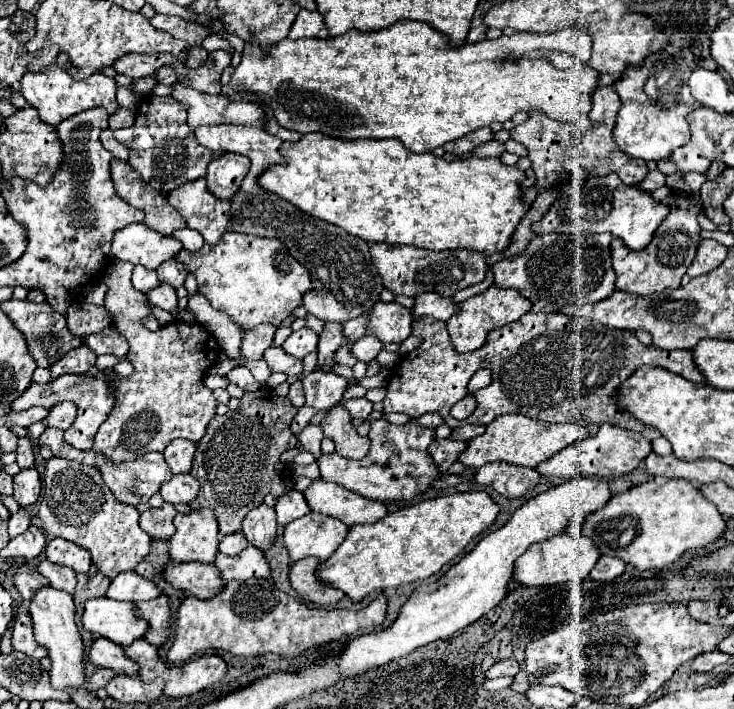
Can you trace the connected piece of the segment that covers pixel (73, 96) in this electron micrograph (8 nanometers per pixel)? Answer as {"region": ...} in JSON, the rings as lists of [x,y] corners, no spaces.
{"region":[[[60,54],[56,58],[56,70],[54,72],[50,72],[50,74],[28,72],[20,80],[20,94],[28,100],[30,106],[38,108],[42,120],[48,120],[50,124],[60,124],[62,120],[78,114],[78,112],[84,112],[88,108],[94,108],[94,106],[104,106],[108,110],[108,114],[116,112],[118,102],[116,102],[114,78],[104,76],[102,72],[94,72],[92,76],[88,76],[84,80],[76,80],[68,72],[68,68],[70,68],[70,58],[66,54]]]}

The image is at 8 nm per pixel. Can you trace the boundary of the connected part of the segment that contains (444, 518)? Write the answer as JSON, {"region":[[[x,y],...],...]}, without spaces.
{"region":[[[456,492],[438,498],[420,500],[416,504],[404,506],[396,512],[386,514],[382,520],[374,524],[356,524],[350,526],[346,540],[336,548],[336,552],[318,566],[318,580],[330,584],[332,588],[340,588],[348,598],[362,600],[366,594],[382,588],[396,588],[402,584],[410,584],[416,580],[426,580],[432,574],[440,572],[444,564],[448,564],[454,556],[458,556],[472,538],[482,534],[498,516],[498,504],[486,492]]]}

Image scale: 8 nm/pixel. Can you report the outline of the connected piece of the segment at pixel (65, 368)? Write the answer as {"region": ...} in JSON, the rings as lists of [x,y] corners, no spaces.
{"region":[[[86,344],[72,348],[62,360],[50,366],[50,376],[58,378],[62,374],[86,374],[96,364],[96,352],[90,350]]]}

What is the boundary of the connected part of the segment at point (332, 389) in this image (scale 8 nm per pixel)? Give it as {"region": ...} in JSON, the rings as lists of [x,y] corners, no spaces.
{"region":[[[322,370],[310,372],[302,382],[304,382],[306,404],[316,410],[336,406],[342,400],[344,388],[350,384],[348,378],[342,378],[334,372],[322,372]]]}

